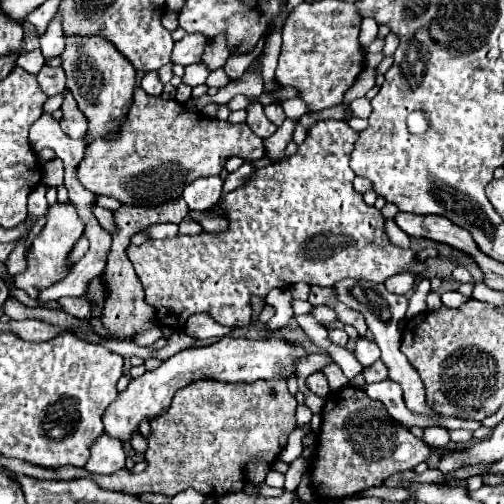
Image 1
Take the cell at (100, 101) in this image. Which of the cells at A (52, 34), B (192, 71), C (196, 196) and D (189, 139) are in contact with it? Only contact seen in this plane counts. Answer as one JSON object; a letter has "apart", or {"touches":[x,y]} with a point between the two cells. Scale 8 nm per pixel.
{"A":{"touches":[64,47]},"B":"apart","C":"apart","D":{"touches":[120,124]}}

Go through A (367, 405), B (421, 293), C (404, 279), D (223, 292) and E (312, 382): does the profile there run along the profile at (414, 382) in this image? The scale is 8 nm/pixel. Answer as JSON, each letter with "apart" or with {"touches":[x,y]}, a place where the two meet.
{"A":"apart","B":{"touches":[406,310]},"C":{"touches":[392,292]},"D":{"touches":[358,279]},"E":"apart"}

